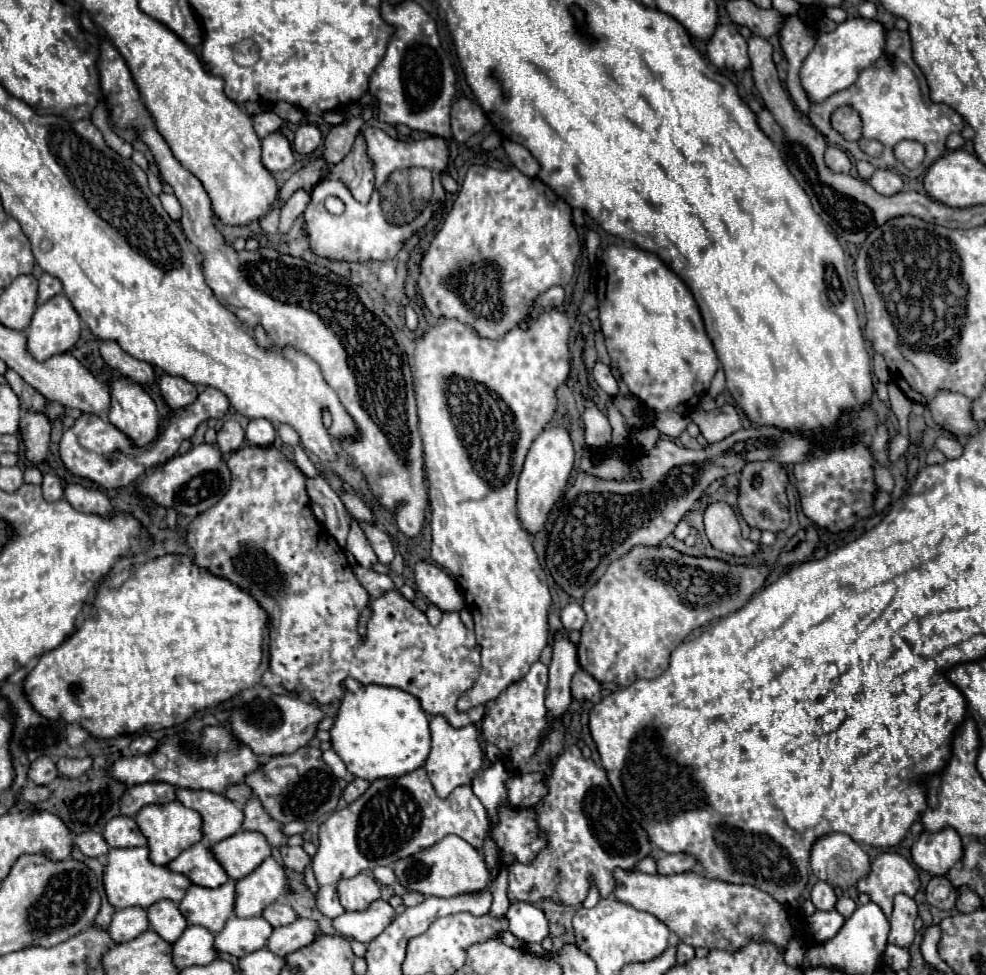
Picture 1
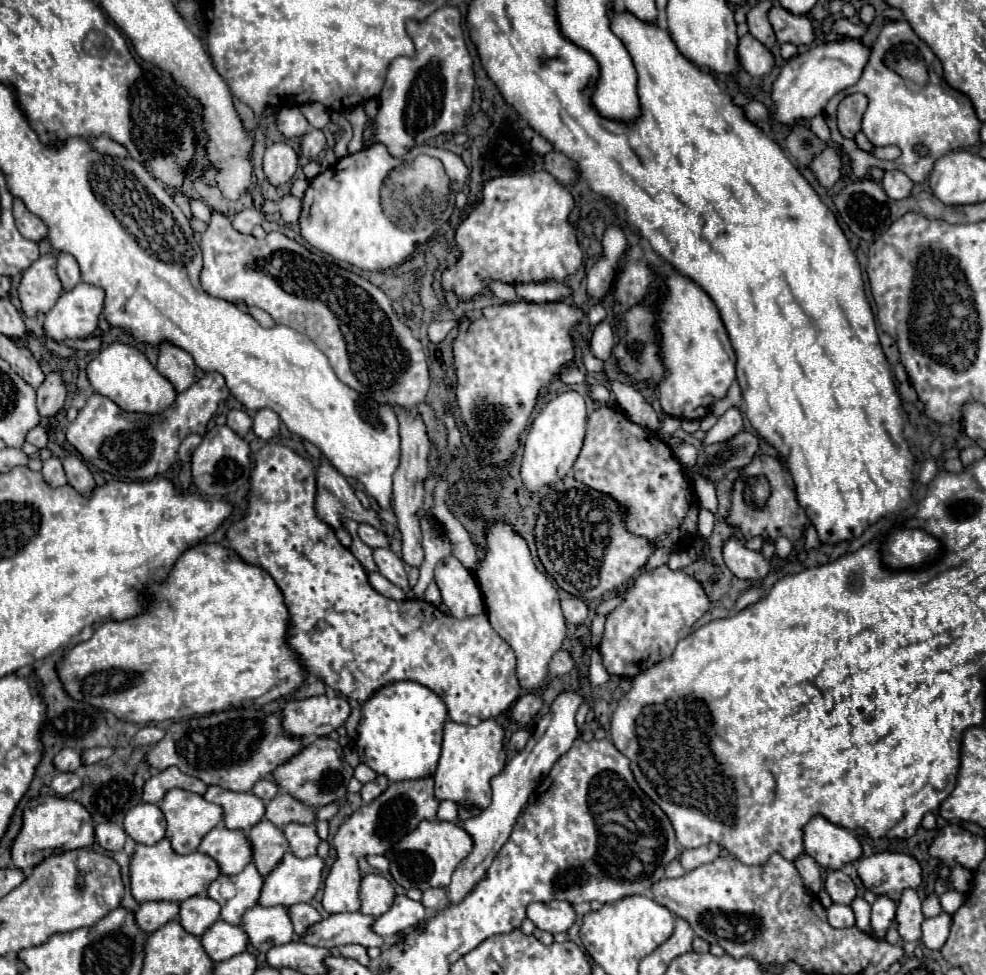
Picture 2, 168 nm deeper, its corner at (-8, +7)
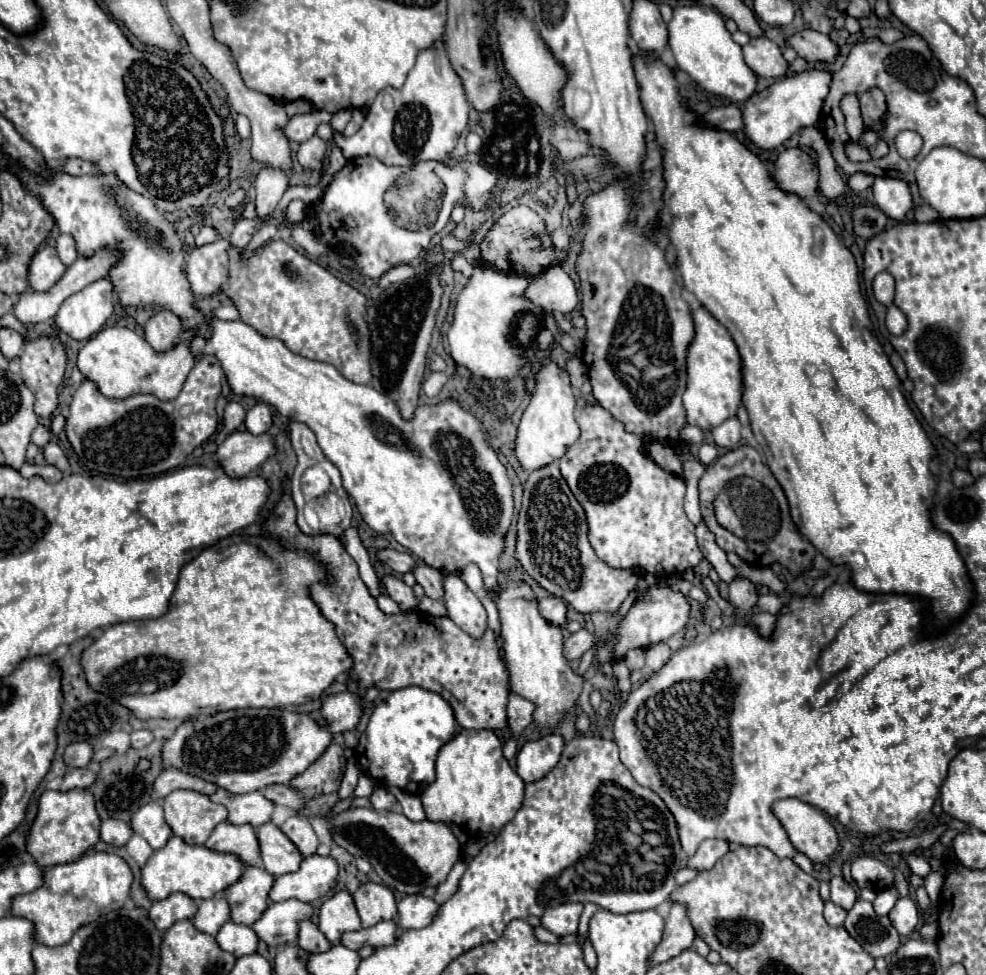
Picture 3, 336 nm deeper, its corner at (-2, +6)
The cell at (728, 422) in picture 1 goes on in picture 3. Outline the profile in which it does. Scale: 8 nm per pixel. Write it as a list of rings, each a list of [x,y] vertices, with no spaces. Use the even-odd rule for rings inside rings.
[[[737,417],[727,419],[723,425],[711,429],[711,435],[713,435],[713,439],[715,439],[715,445],[731,449],[731,447],[735,447],[735,445],[739,443],[739,439],[741,439],[741,423],[739,423]]]

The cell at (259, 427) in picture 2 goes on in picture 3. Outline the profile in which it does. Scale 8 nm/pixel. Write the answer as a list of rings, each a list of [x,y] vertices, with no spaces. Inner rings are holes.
[[[257,403],[247,411],[245,427],[249,433],[267,433],[271,427],[271,409],[265,403]]]

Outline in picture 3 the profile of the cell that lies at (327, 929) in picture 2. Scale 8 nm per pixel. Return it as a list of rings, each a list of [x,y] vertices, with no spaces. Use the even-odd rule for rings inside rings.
[[[381,921],[371,929],[359,929],[355,933],[343,935],[343,945],[349,949],[361,949],[365,945],[371,947],[387,947],[397,941],[397,921]]]

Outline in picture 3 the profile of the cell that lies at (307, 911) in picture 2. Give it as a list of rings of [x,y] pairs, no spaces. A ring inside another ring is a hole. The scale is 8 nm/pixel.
[[[301,921],[297,943],[307,953],[323,953],[331,947],[331,943],[323,937],[323,933],[317,929],[317,925],[313,921]]]

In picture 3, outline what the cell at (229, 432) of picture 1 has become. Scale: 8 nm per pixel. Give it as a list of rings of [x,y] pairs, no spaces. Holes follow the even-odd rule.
[[[235,401],[227,403],[227,407],[225,407],[225,415],[223,415],[223,421],[225,421],[223,435],[233,433],[233,431],[243,423],[243,417],[245,417],[245,409],[243,409],[239,403],[235,403]]]

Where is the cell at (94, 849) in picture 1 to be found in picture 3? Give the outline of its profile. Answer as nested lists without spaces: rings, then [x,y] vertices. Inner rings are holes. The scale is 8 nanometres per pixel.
[[[107,819],[101,823],[101,839],[105,843],[111,843],[115,847],[125,845],[133,835],[133,829],[129,823],[119,821],[119,819]]]

